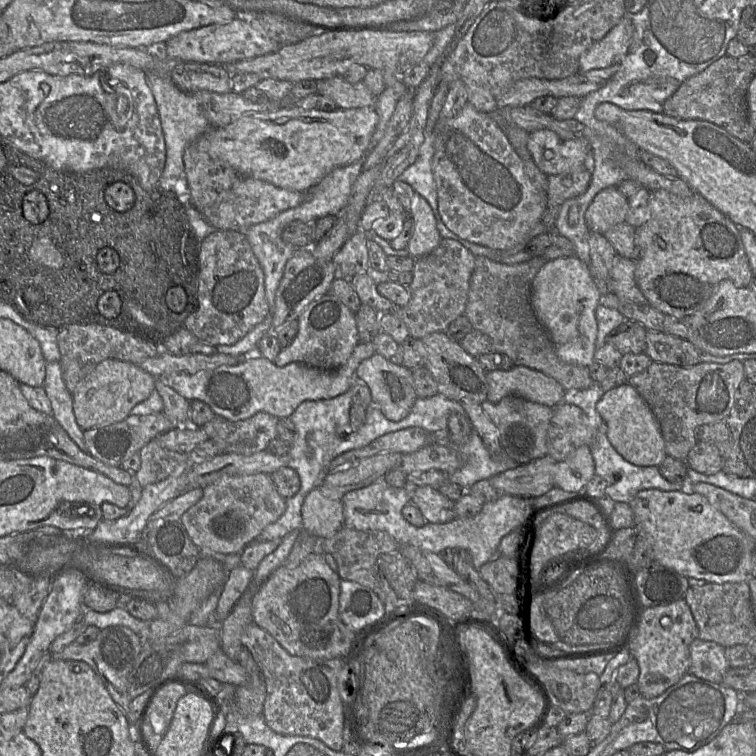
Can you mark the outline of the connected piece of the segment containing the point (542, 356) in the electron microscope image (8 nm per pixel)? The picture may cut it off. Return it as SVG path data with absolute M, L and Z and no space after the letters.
M476 256L464 315L473 329L490 338L493 351L507 355L515 366L523 365L538 370L555 379L565 391L588 389L594 383L589 368L564 363L558 358L548 332L538 321L531 306L532 282L547 261L543 256L536 256L526 262L506 265Z

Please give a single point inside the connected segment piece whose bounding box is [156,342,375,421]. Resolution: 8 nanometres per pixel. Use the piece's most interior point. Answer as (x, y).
(256, 384)

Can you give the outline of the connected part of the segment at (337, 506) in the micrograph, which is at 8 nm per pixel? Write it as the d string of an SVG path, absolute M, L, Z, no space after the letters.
M316 487L306 495L301 515L305 532L318 540L330 538L343 526L342 500L329 498Z

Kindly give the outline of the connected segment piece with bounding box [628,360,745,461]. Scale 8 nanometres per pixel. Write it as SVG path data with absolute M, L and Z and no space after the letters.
M740 360L725 364L699 362L691 367L652 361L644 371L629 377L628 383L644 398L659 422L666 455L686 461L688 453L697 443L695 429L719 422L731 413L744 379L744 364Z

